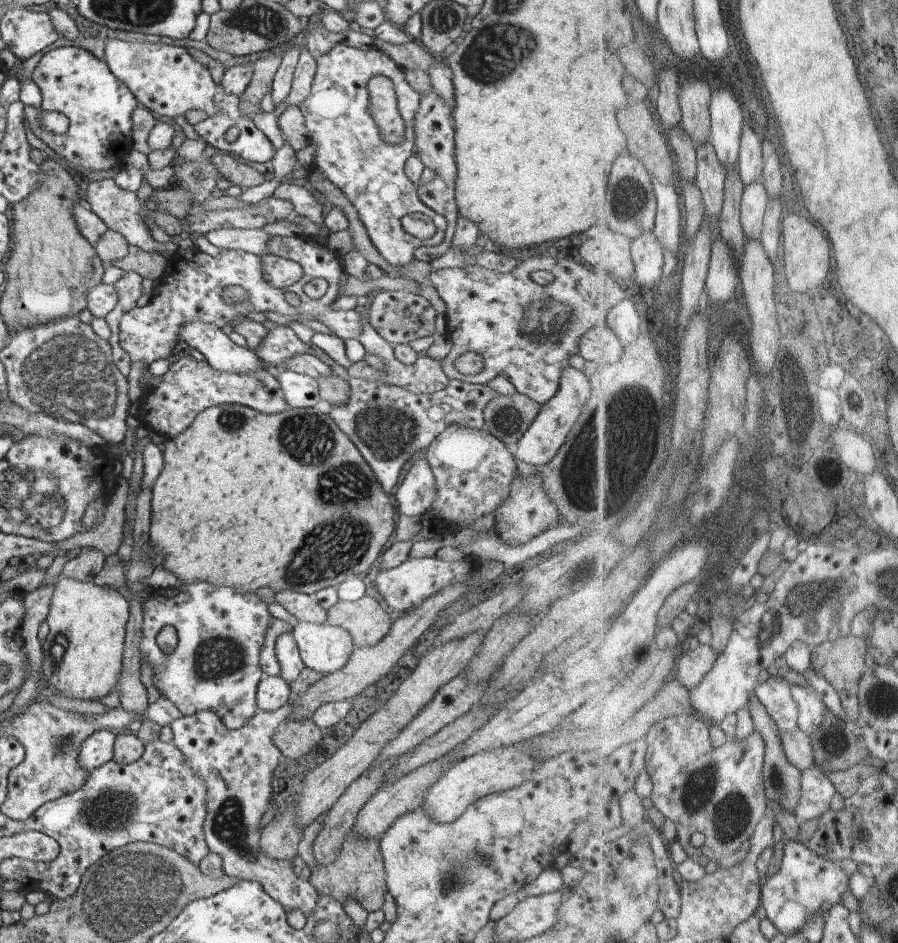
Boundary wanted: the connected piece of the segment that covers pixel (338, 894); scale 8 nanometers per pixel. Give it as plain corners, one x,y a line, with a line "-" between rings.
353,826
351,832
347,834
335,861
313,871
309,881
316,892
330,895
332,899
341,903
348,897
352,897
368,913
378,910
384,904
383,896
387,892
386,871
380,852
379,839
374,837
365,839
354,832

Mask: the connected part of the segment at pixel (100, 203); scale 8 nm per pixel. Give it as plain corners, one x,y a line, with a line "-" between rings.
105,179
91,182
87,192
87,205
94,211
110,229
119,232
130,245
136,245
149,253
160,253
173,255
178,252
177,246
170,241
167,243
159,243
151,234
148,225
147,215
150,212
152,204
145,203
138,199
136,193
122,190
114,179

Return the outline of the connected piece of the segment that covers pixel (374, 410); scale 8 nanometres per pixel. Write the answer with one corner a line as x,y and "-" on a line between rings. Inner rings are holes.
372,379
354,380
346,404
332,407
330,416
370,464
382,490
389,494
398,484
402,468
410,457
426,450
448,426
484,429
484,409
496,395
488,385
475,385
458,379
450,379
446,388
430,396
417,395
388,382
374,384

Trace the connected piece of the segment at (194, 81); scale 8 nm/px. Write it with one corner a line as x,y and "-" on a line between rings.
108,39
104,58
110,72
130,89
140,105
149,108
159,119
173,122
174,117
194,109
204,110
209,116
217,111
213,98
218,84
210,71
184,46

